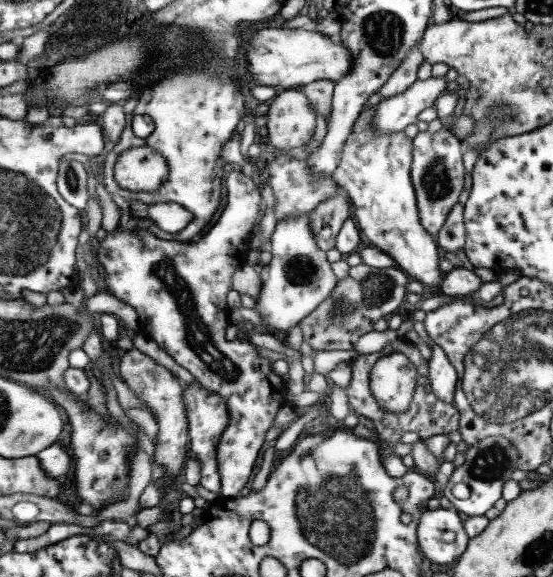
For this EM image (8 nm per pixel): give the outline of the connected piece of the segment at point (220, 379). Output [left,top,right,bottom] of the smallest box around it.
[98,171,290,499]

